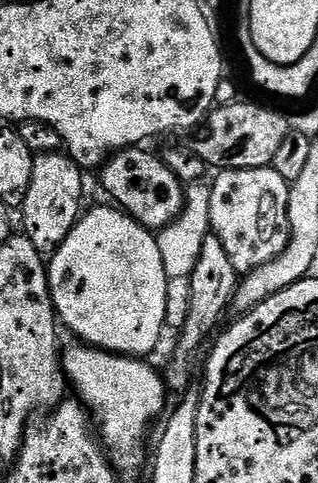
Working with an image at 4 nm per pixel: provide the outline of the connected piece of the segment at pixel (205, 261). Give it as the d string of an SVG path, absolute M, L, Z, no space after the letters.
M211 232L204 240L204 248L200 248L200 260L196 260L196 268L192 268L189 276L192 288L192 304L188 304L188 320L184 320L182 329L177 335L178 347L174 350L174 359L164 369L167 387L171 391L185 392L191 389L190 369L194 366L194 357L198 349L206 342L210 333L219 329L218 324L231 309L234 294L238 291L240 276L236 268L232 268L232 260L228 260L228 252L224 252L224 244Z

